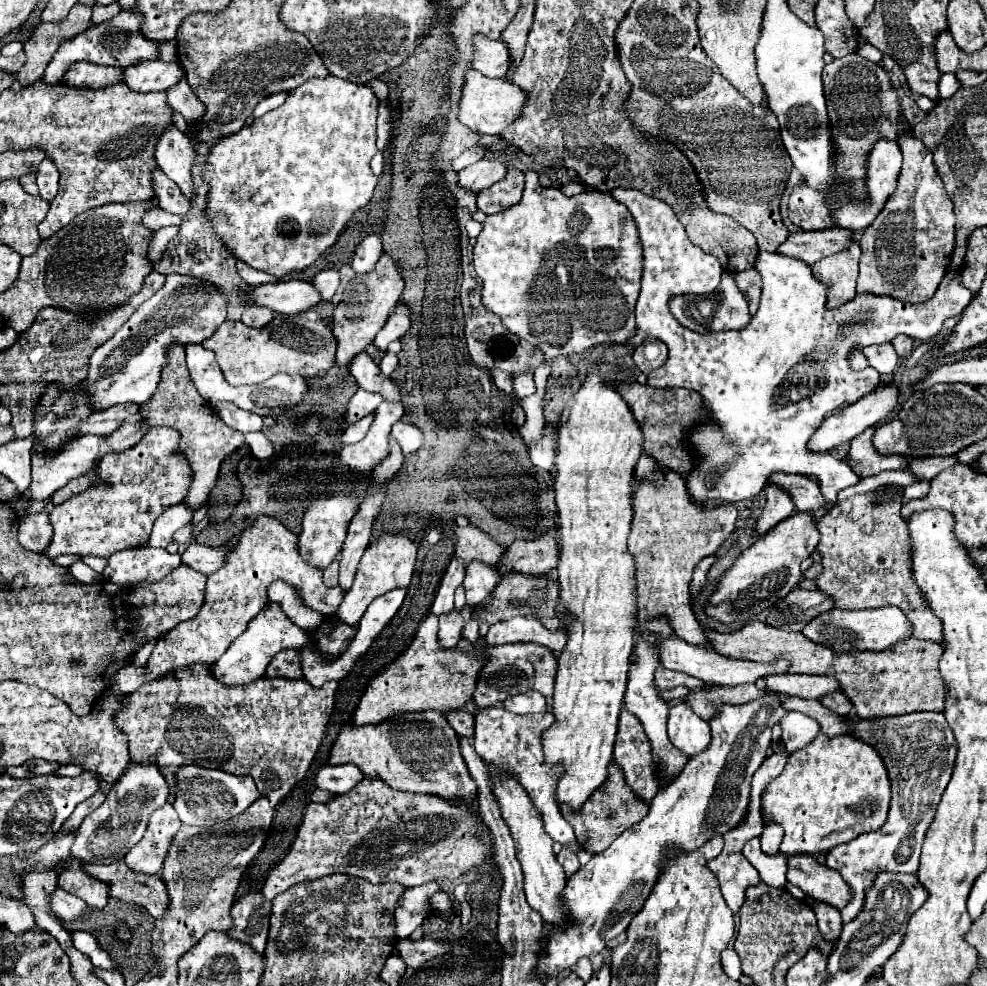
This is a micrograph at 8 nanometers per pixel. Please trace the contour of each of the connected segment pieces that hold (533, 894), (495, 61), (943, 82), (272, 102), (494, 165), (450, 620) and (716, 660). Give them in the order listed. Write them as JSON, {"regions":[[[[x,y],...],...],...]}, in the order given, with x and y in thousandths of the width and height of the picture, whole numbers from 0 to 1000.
{"regions":[[[[492,774],[492,778],[494,778],[496,794],[498,794],[498,806],[503,806],[503,814],[507,814],[509,831],[515,835],[519,851],[523,855],[523,869],[531,885],[533,912],[549,928],[553,936],[561,936],[563,940],[569,940],[573,936],[573,928],[569,926],[569,920],[567,920],[567,906],[573,900],[573,887],[559,865],[561,853],[551,843],[547,823],[539,818],[539,810],[535,810],[531,800],[525,794],[521,794],[521,790],[509,778],[498,778],[498,774]]],[[[482,33],[478,38],[480,58],[478,58],[478,70],[486,72],[492,78],[511,78],[517,66],[515,48],[509,42],[498,42],[492,35]]],[[[954,76],[952,78],[952,98],[954,100],[958,100],[958,98],[965,98],[965,94],[969,94],[973,90],[973,86],[971,86],[971,82],[969,82],[969,78],[967,76]]],[[[278,94],[278,96],[272,96],[272,98],[267,98],[267,100],[259,106],[259,111],[257,111],[255,117],[257,117],[257,119],[265,119],[270,113],[284,109],[288,102],[290,102],[290,94]]],[[[486,161],[484,165],[478,165],[476,169],[472,169],[464,175],[464,188],[468,192],[484,196],[484,194],[501,188],[505,182],[509,182],[511,175],[513,175],[513,169],[509,165]]],[[[470,616],[468,620],[456,620],[446,626],[446,640],[448,640],[448,656],[460,658],[466,650],[466,640],[470,632],[476,628],[476,616]]],[[[677,646],[677,648],[661,648],[669,660],[669,674],[681,681],[695,683],[699,687],[705,687],[713,693],[725,693],[725,695],[750,695],[750,693],[766,693],[776,685],[786,685],[786,683],[796,683],[798,672],[794,668],[784,670],[784,672],[764,672],[764,670],[746,670],[740,666],[734,666],[725,662],[723,658],[709,658],[703,654],[693,652],[687,646]]]]}

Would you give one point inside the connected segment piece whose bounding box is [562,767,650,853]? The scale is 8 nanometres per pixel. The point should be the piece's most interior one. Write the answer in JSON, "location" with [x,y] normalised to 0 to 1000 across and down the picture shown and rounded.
{"location":[620,820]}

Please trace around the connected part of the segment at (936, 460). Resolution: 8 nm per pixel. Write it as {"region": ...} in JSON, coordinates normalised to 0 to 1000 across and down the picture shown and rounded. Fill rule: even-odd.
{"region":[[[920,461],[918,468],[920,468],[918,478],[924,478],[924,482],[932,488],[942,488],[954,476],[960,476],[971,470],[967,463],[920,463]]]}

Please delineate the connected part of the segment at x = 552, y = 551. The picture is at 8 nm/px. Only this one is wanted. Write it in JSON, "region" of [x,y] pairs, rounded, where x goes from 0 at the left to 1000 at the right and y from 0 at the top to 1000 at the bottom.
{"region":[[[563,539],[551,541],[547,547],[527,547],[513,555],[509,567],[503,573],[507,583],[551,583],[565,573],[567,565],[567,551]]]}

